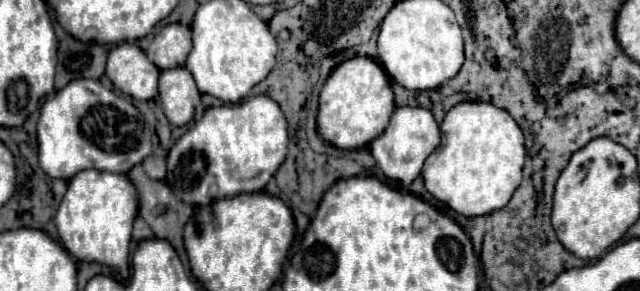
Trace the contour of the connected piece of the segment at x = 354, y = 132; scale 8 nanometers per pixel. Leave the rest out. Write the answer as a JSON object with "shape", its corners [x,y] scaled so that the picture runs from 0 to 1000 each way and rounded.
{"shape":[[[555,192],[530,220],[511,268],[498,323],[495,440],[502,474],[508,474],[514,495],[527,509],[536,515],[567,509],[605,440],[614,378],[617,351],[608,261],[583,199]]]}

